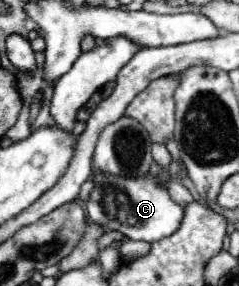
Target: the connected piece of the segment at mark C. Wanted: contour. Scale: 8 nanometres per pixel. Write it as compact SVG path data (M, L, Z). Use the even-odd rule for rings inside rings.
M95 173L93 181L95 189L87 201L87 215L91 221L105 225L107 229L121 231L129 239L139 239L147 243L159 241L179 227L183 207L169 199L167 189L159 181L153 181L147 175L141 179L125 179L101 173Z

